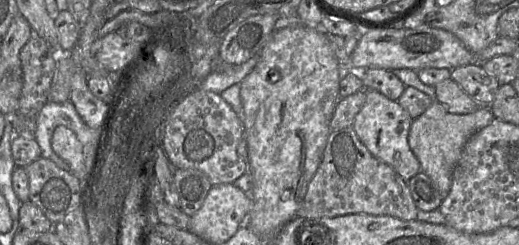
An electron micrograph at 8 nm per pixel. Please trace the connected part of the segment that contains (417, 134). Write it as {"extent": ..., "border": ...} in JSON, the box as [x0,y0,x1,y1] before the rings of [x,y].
{"extent":[408,100,494,199],"border":[[[433,100],[431,106],[412,121],[408,144],[420,162],[421,171],[431,178],[442,199],[450,191],[453,171],[461,157],[464,145],[474,133],[489,125],[494,118],[488,106],[481,106],[477,111],[469,114],[454,114],[440,102]]]}

